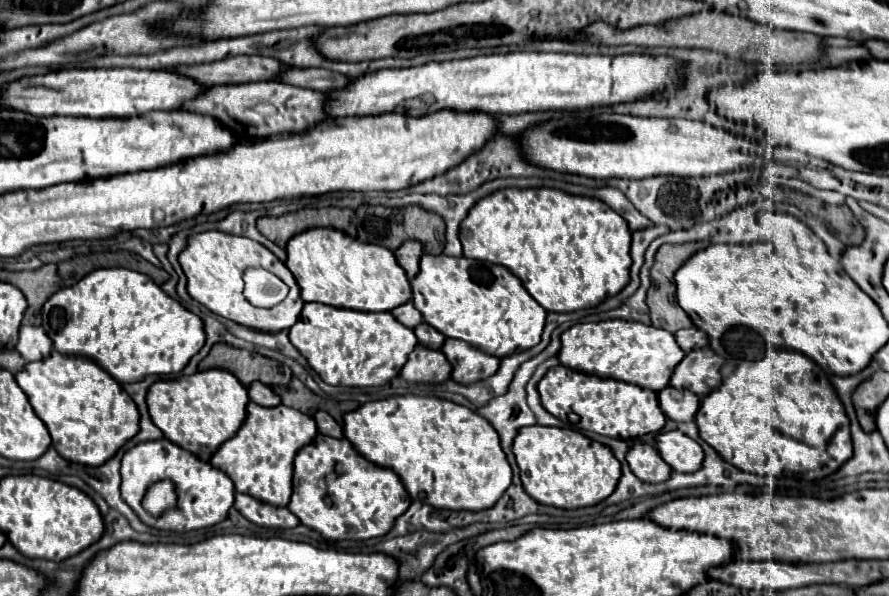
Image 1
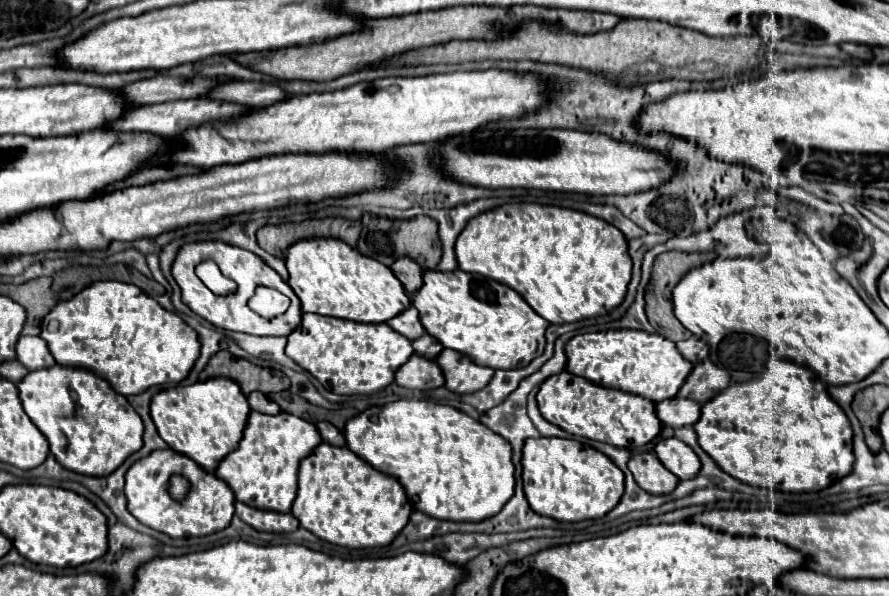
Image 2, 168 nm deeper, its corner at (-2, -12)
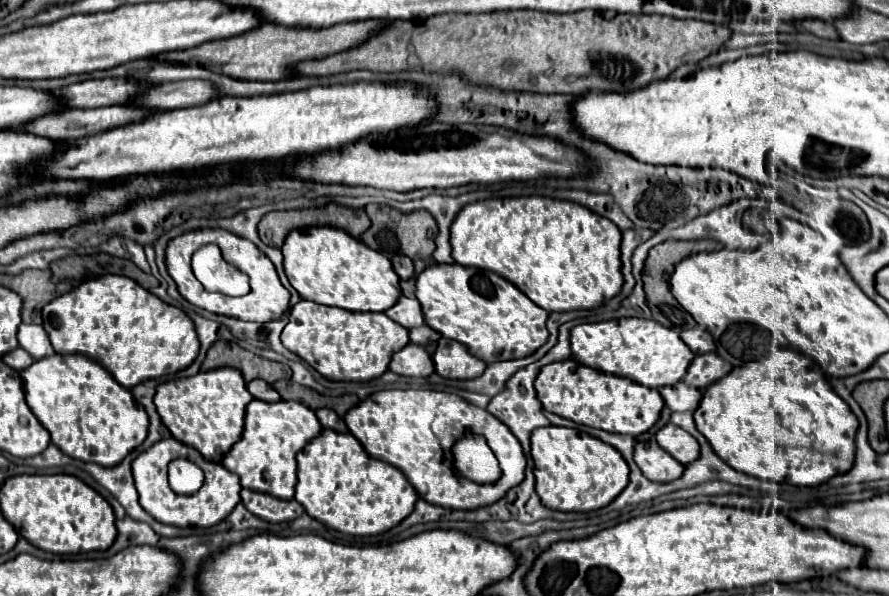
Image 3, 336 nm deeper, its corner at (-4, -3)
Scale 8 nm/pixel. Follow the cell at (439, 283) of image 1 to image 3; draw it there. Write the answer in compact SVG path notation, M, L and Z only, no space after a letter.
M459 263L433 265L419 273L415 293L425 323L443 337L463 343L471 355L477 355L485 363L531 355L549 337L545 327L549 313L537 307L513 283L487 269L463 267Z

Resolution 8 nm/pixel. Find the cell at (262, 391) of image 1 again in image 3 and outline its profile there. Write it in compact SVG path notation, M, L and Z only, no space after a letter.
M253 379L251 383L247 383L247 389L255 399L261 399L261 401L279 401L281 399L279 393L263 379Z

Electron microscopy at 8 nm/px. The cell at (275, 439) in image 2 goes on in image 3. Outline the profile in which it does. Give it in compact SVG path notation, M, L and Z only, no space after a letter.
M253 399L247 405L243 437L225 455L223 465L233 473L237 471L243 489L267 493L277 499L293 499L295 485L297 485L295 455L321 431L323 427L317 421L315 413L297 401L267 403L267 401Z

